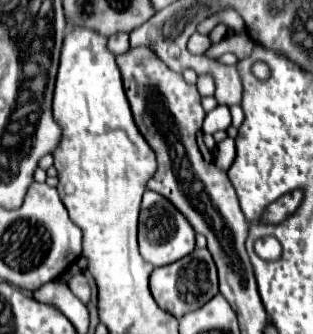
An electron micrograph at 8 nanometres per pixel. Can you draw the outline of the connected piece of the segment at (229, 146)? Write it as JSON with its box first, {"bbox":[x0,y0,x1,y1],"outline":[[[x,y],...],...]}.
{"bbox":[215,137,236,167],"outline":[[[227,137],[217,145],[217,157],[215,157],[215,163],[219,167],[229,167],[233,163],[236,157],[235,140],[231,137]]]}

